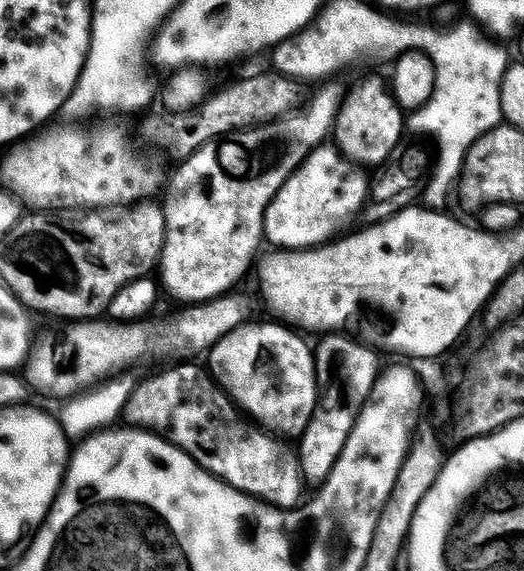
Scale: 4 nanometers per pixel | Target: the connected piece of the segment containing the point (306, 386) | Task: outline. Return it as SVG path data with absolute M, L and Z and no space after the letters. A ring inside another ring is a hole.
M243 326L227 334L208 353L209 371L223 392L238 405L247 417L253 418L271 433L301 437L318 405L318 371L314 369L311 345L306 345L294 332L286 328L250 328Z

